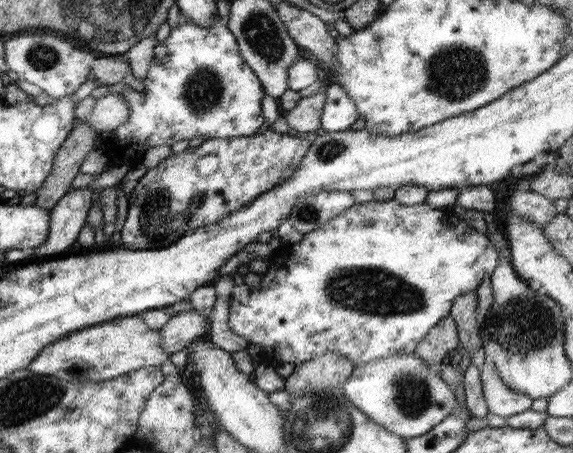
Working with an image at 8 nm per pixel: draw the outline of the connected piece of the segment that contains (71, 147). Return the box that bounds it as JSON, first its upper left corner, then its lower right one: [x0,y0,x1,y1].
[34,120,99,212]

